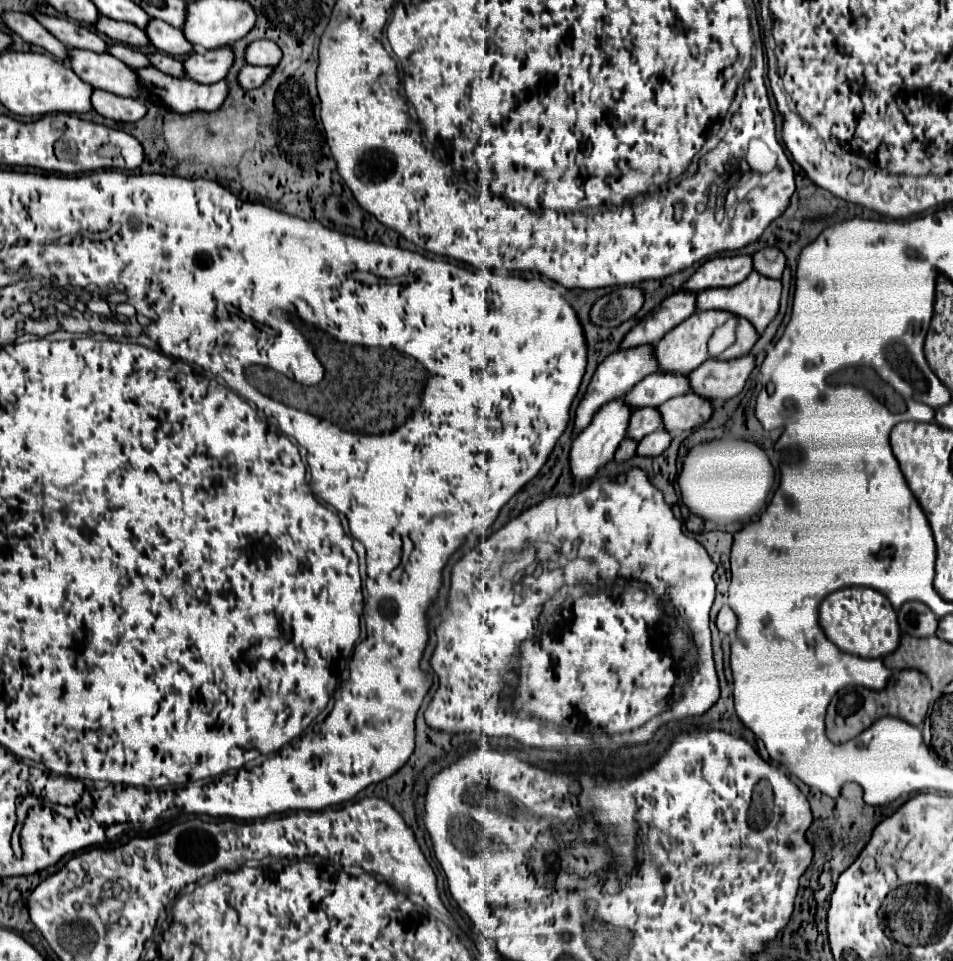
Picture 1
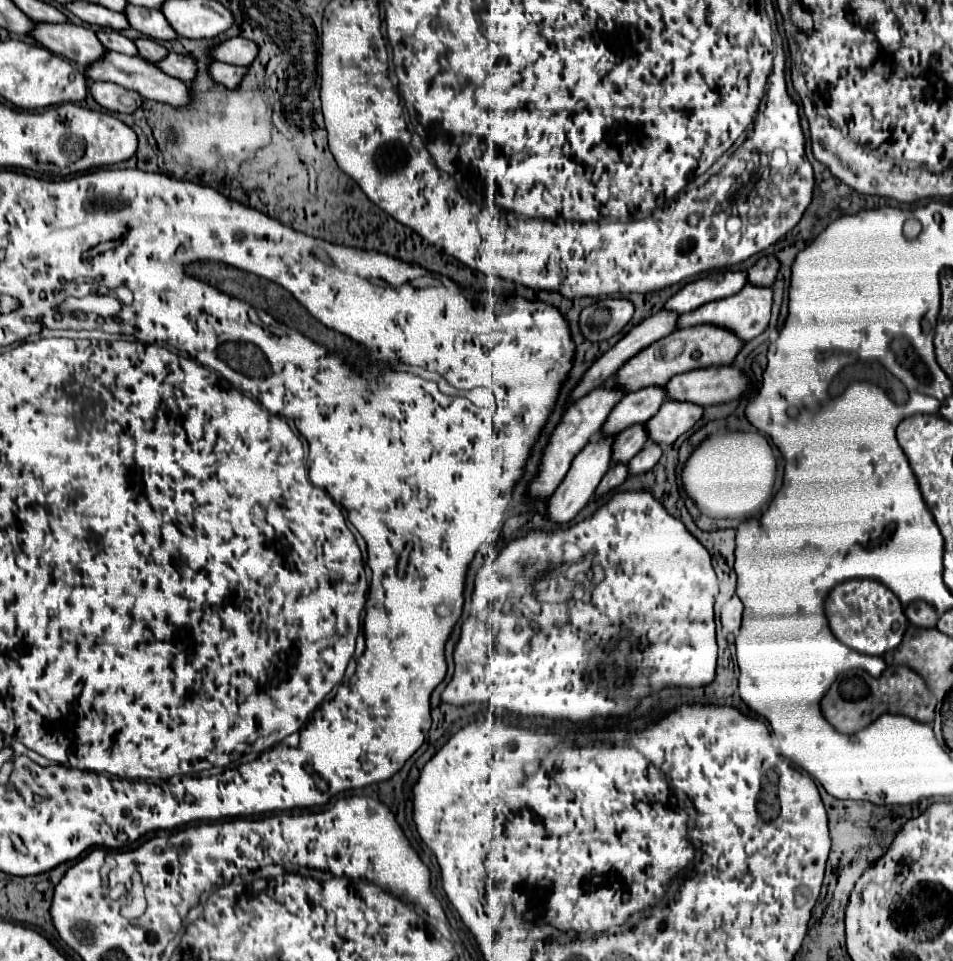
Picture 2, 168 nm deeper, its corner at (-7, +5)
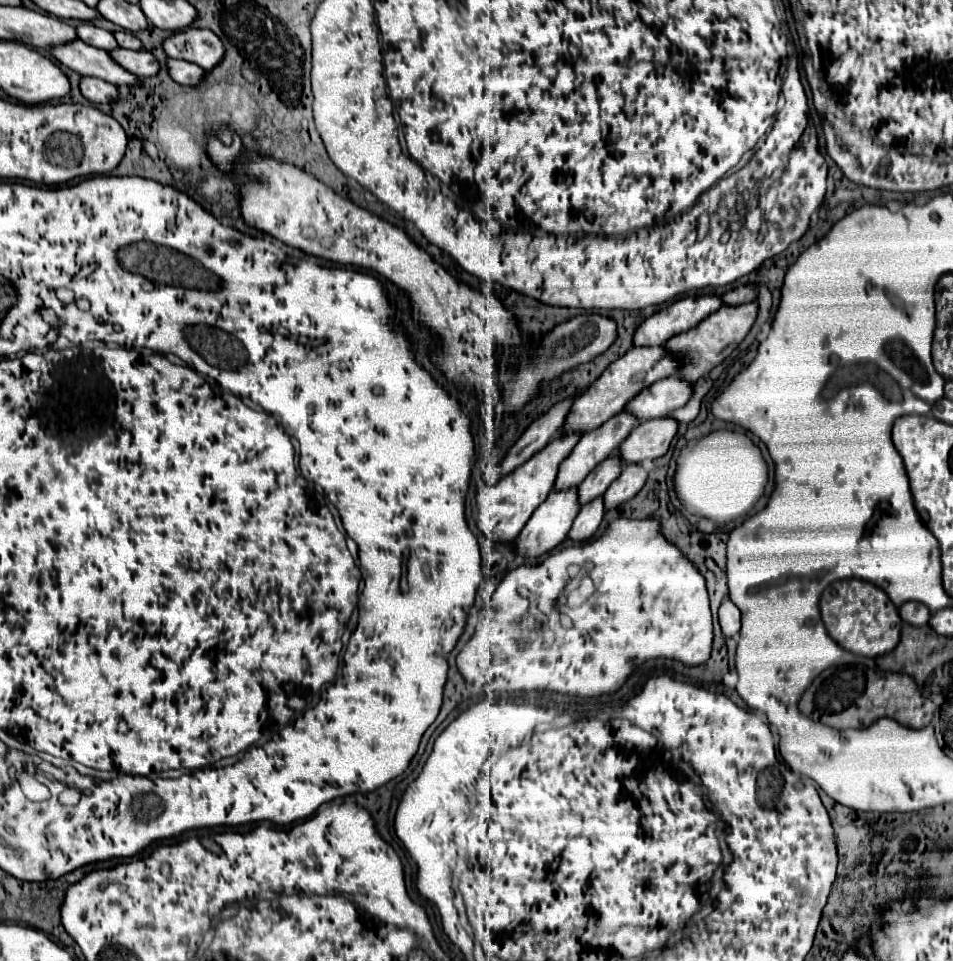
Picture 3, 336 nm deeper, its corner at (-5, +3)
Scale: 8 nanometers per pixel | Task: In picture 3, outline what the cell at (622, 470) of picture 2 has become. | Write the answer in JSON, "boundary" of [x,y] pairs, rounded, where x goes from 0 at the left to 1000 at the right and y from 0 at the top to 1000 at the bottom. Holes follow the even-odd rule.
{"boundary":[[[626,517],[626,521],[620,521],[618,525],[608,530],[608,534],[601,542],[601,548],[597,550],[595,561],[616,563],[626,553],[626,548],[631,546],[631,540],[633,540],[633,519]]]}

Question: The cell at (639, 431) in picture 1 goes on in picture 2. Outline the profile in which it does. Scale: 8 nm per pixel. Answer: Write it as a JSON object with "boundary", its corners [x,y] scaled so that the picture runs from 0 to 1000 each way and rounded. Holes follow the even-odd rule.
{"boundary":[[[662,442],[658,448],[652,448],[643,461],[643,480],[645,482],[658,482],[662,476],[668,473],[668,469],[675,467],[679,461],[679,448],[675,448],[675,442]]]}

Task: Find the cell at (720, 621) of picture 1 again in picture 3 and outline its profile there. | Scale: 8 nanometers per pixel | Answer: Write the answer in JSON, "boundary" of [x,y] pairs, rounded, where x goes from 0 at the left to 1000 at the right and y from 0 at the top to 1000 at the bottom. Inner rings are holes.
{"boundary":[[[761,623],[754,632],[754,650],[761,663],[773,663],[778,655],[778,638],[765,623]]]}

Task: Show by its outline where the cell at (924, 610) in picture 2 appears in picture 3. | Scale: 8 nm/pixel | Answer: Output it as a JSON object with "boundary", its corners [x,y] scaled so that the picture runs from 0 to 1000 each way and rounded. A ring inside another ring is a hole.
{"boundary":[[[954,625],[954,627],[945,630],[945,632],[943,632],[943,640],[945,640],[945,644],[948,644],[950,648],[960,650],[960,652],[973,650],[973,648],[975,648],[975,642],[977,642],[975,634],[973,634],[971,630],[966,630],[966,627],[960,627],[960,625]]]}

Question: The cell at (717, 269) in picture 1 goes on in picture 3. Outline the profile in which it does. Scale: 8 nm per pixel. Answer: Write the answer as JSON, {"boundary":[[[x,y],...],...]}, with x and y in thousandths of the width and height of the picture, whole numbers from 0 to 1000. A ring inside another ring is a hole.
{"boundary":[[[752,307],[712,311],[700,317],[698,322],[689,324],[681,332],[677,332],[666,342],[664,361],[698,359],[702,351],[731,340],[731,336],[736,336],[740,330],[744,330],[754,319],[757,319],[757,311]]]}

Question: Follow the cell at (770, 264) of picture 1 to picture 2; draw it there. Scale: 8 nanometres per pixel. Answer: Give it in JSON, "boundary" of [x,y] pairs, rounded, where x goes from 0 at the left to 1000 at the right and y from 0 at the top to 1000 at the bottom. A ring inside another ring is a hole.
{"boundary":[[[805,265],[805,267],[799,267],[784,284],[786,288],[786,294],[792,294],[792,297],[799,297],[799,299],[809,299],[813,294],[813,288],[817,284],[817,272],[813,265]]]}

